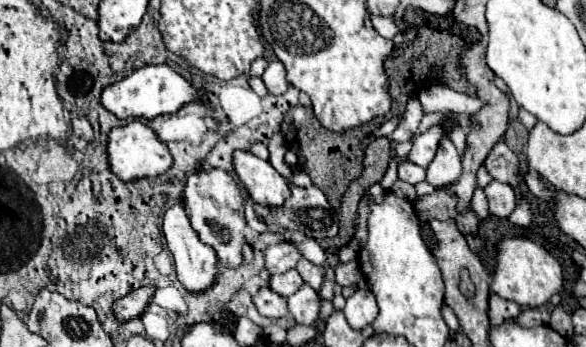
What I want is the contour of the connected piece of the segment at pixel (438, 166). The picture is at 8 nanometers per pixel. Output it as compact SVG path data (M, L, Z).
M445 137L439 143L435 159L427 167L427 183L431 183L433 187L443 187L443 185L449 185L449 183L457 181L463 169L461 169L461 165L457 169L457 165L455 165L453 159L461 159L461 155L455 149L453 141L449 137Z

